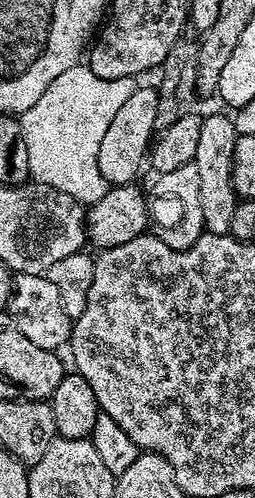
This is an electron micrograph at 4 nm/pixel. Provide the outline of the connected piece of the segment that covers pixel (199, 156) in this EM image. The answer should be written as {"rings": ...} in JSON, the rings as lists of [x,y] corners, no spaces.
{"rings":[[[213,113],[202,120],[199,147],[195,147],[192,164],[196,165],[199,171],[199,207],[203,207],[206,233],[228,233],[231,227],[231,218],[239,200],[231,183],[233,152],[238,136],[232,116],[224,117],[221,113]]]}

